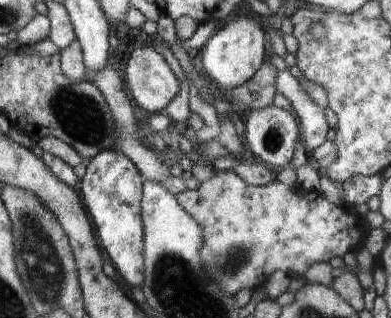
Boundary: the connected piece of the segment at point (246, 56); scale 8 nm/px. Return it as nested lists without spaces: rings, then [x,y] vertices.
[[[239,16],[223,26],[197,54],[198,68],[207,78],[225,89],[233,89],[248,82],[261,68],[268,53],[269,34],[255,18]]]

